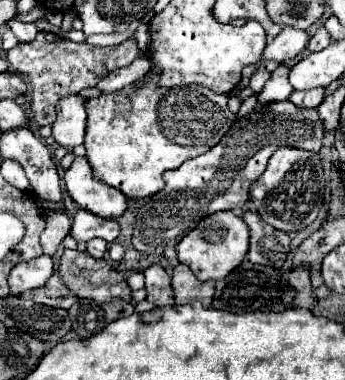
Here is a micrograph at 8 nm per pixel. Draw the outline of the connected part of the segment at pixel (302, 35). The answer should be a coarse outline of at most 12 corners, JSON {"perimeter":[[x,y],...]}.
{"perimeter":[[289,26],[261,56],[283,62],[303,52],[311,34]]}

